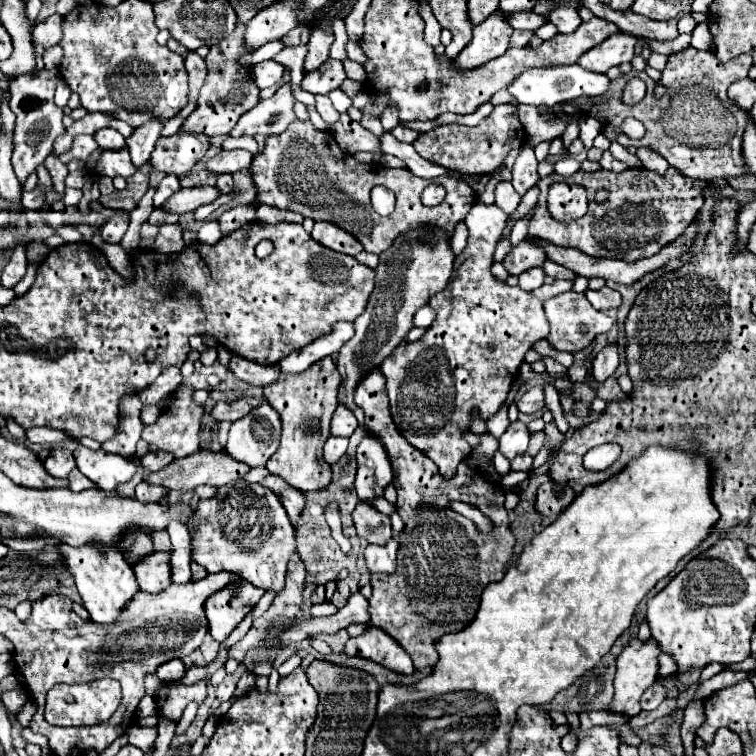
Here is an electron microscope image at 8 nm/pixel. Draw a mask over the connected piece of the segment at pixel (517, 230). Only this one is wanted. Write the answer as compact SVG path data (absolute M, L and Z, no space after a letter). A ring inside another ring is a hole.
M529 215L515 223L515 227L513 227L513 231L511 231L511 249L517 247L517 243L519 243L521 239L525 239L525 235L527 235L527 221L529 221Z

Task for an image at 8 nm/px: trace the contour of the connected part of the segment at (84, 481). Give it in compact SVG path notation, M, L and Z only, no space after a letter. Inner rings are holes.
M75 469L75 471L71 471L71 475L67 477L69 479L69 489L71 491L83 491L83 489L91 489L91 487L95 487L79 469Z

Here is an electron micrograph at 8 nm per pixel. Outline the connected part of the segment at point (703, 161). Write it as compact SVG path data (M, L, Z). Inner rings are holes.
M693 47L681 51L681 53L675 53L675 57L669 57L667 61L667 67L663 71L663 77L661 77L661 85L667 87L667 93L657 97L655 95L655 85L657 81L653 81L651 77L647 77L645 71L635 71L631 69L629 71L629 77L643 77L645 85L647 85L647 95L641 103L633 105L633 107L627 107L623 105L621 101L621 91L627 83L627 73L613 79L609 83L609 89L603 93L603 95L597 95L597 97L583 97L583 99L573 99L569 103L573 103L577 107L577 111L583 115L583 117L595 117L601 121L601 125L611 125L611 127L619 127L621 121L625 117L637 117L647 133L643 139L639 141L633 141L629 139L627 135L619 133L617 135L617 141L623 145L623 147L649 147L653 151L657 151L661 157L667 159L667 163L677 169L681 175L685 177L693 177L693 179L701 179L701 181L711 181L711 179L717 179L717 177L735 177L735 175L743 175L743 157L741 157L741 143L743 143L743 109L737 107L729 97L727 97L727 87L737 81L737 79L743 79L747 77L749 73L749 67L753 65L753 59L751 55L737 55L733 57L731 61L727 63L721 63L711 51L697 51Z

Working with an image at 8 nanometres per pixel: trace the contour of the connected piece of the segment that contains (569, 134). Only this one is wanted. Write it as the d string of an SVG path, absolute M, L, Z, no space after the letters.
M571 121L569 127L565 129L565 133L561 135L561 141L565 143L565 151L567 151L567 147L577 139L577 135L579 135L579 123L577 123L577 121Z

